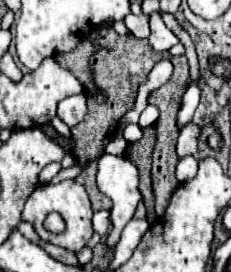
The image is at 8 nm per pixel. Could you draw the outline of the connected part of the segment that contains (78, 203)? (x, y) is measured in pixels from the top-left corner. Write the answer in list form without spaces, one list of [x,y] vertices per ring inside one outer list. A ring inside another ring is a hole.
[[[63,180],[59,184],[41,184],[33,190],[33,194],[27,198],[25,202],[25,208],[23,208],[23,214],[21,218],[25,222],[31,222],[35,232],[39,234],[41,240],[45,242],[51,242],[55,246],[61,246],[65,250],[71,250],[71,252],[79,252],[81,248],[85,248],[85,244],[89,242],[91,234],[93,234],[93,228],[91,228],[91,216],[93,216],[93,210],[91,210],[91,202],[89,202],[89,196],[85,192],[85,188],[81,184],[77,184],[75,180]],[[49,212],[59,212],[63,218],[65,218],[65,224],[67,224],[67,230],[63,234],[51,234],[43,228],[43,220]]]

